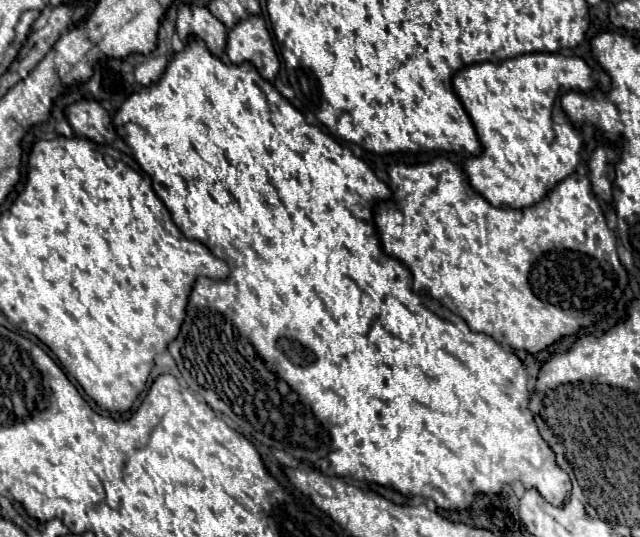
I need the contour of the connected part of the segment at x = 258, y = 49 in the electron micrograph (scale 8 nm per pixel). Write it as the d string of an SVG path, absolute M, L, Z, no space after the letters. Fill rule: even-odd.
M250 16L248 20L238 22L232 30L228 30L226 56L232 64L254 64L260 76L268 82L274 82L280 70L280 60L276 56L270 32L260 16Z

